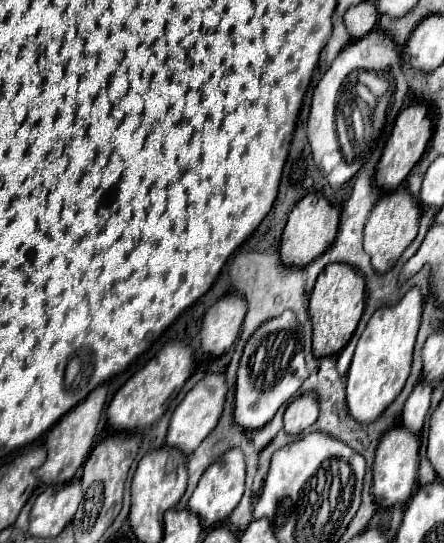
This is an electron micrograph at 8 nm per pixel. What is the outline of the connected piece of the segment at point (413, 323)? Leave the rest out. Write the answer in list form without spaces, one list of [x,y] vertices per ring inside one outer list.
[[[413,287],[397,305],[377,309],[367,323],[347,373],[347,407],[355,421],[375,421],[375,417],[379,417],[383,409],[387,409],[401,393],[411,371],[411,357],[421,323],[421,309],[423,295],[419,287]]]

